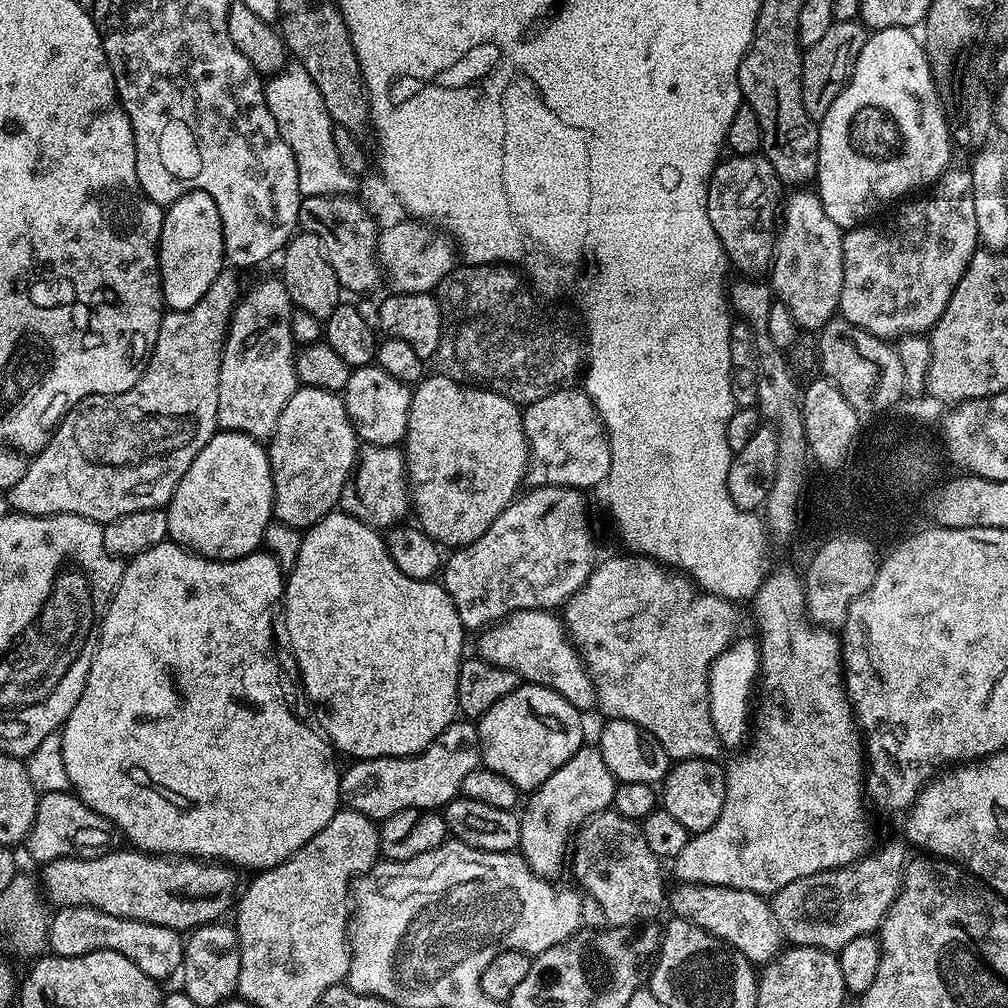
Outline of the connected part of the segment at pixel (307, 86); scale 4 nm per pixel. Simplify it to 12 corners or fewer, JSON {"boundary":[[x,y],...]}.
{"boundary":[[304,67],[264,97],[294,154],[301,197],[355,193],[334,125]]}

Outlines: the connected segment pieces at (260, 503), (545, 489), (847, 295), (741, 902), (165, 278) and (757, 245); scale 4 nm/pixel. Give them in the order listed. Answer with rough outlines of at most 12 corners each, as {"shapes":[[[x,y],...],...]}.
{"shapes":[[[217,431],[166,506],[168,540],[208,560],[264,543],[267,447]],[[536,486],[443,561],[465,629],[592,573],[579,495]],[[949,167],[893,224],[844,232],[839,311],[927,333],[980,244]],[[680,884],[673,917],[753,966],[782,951],[772,905],[750,890]],[[194,190],[167,205],[160,290],[190,310],[225,268],[222,218]],[[762,154],[729,155],[708,183],[727,263],[772,262],[782,185]]]}

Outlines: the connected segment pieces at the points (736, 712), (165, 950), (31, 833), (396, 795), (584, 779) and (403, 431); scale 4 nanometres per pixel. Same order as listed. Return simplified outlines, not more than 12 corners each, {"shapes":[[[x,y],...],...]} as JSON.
{"shapes":[[[739,637],[708,675],[711,721],[725,748],[750,728],[759,643]],[[57,907],[48,948],[57,956],[114,950],[157,982],[177,975],[175,928]],[[71,791],[37,799],[29,854],[43,866],[117,847],[116,825]],[[454,722],[418,756],[341,773],[341,803],[383,822],[440,810],[481,767],[475,723]],[[579,748],[527,797],[519,855],[565,871],[570,837],[612,808],[618,781]],[[375,363],[342,399],[365,445],[407,436],[412,388]]]}

